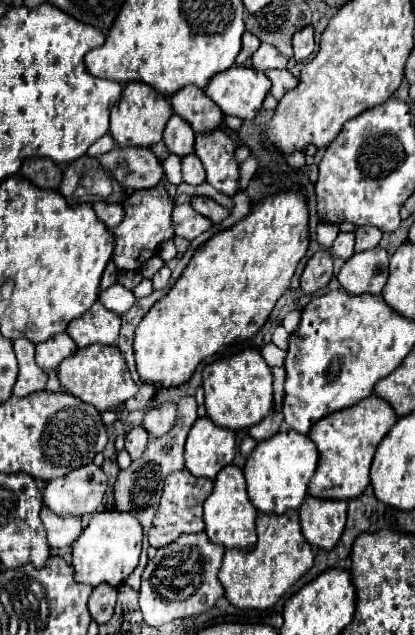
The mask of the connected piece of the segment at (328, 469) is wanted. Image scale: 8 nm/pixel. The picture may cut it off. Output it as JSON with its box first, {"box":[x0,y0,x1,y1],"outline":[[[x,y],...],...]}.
{"box":[308,396,398,500],"outline":[[[368,396],[356,406],[338,410],[322,418],[318,424],[314,424],[308,436],[316,444],[320,458],[318,458],[318,468],[310,478],[308,494],[324,500],[350,500],[362,494],[364,488],[370,484],[370,464],[376,446],[394,426],[396,420],[398,418],[386,400],[378,396]]]}

